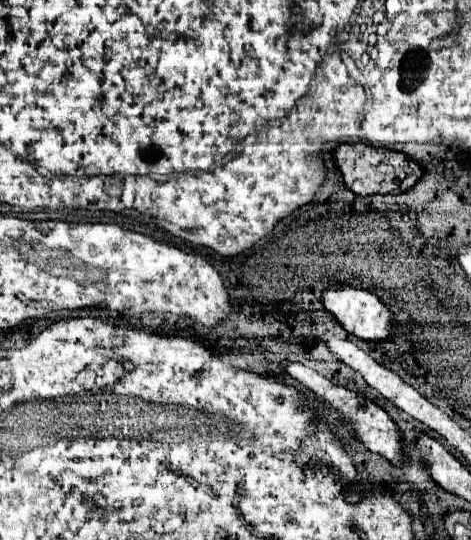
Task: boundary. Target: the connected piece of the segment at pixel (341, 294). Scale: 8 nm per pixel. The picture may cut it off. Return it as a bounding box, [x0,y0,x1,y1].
[323,285,393,341]

